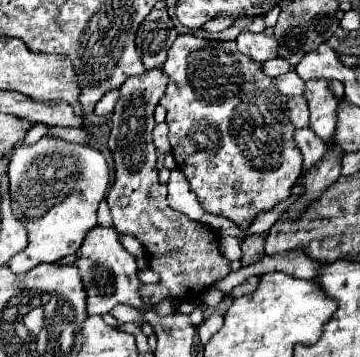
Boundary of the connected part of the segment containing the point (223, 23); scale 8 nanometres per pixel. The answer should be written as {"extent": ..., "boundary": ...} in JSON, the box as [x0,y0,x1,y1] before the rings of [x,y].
{"extent":[203,18,235,32],"boundary":[[[213,18],[203,26],[203,30],[205,32],[221,32],[221,30],[229,28],[233,22],[235,22],[235,18]]]}

